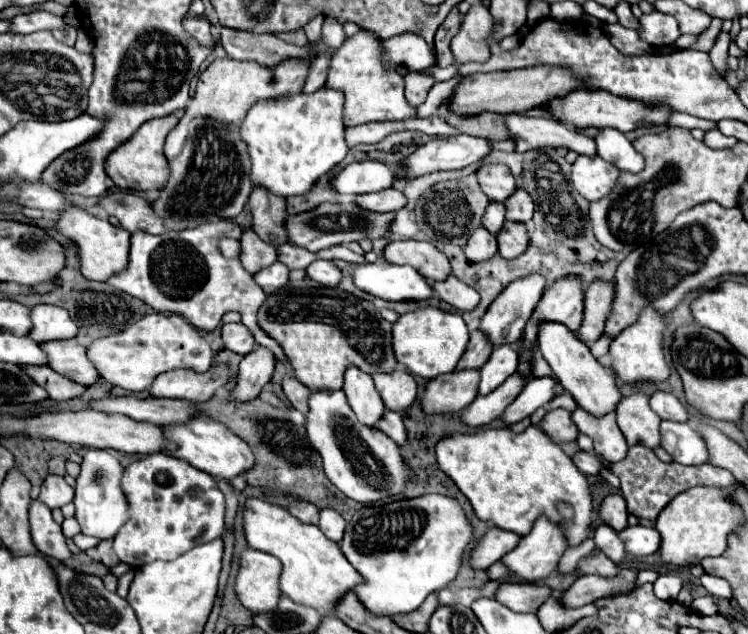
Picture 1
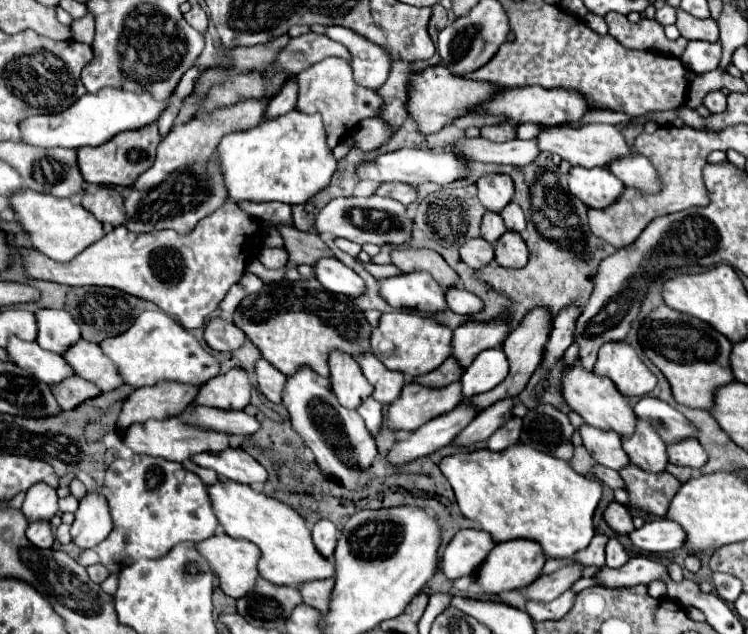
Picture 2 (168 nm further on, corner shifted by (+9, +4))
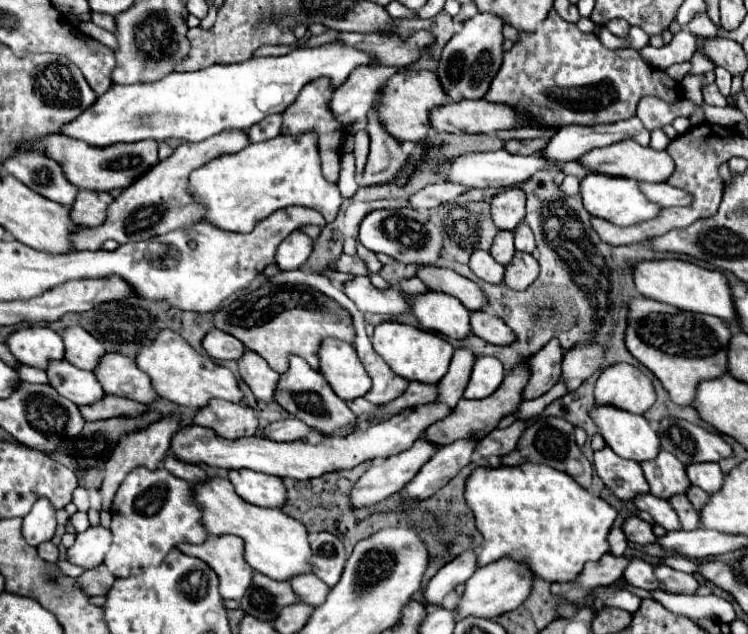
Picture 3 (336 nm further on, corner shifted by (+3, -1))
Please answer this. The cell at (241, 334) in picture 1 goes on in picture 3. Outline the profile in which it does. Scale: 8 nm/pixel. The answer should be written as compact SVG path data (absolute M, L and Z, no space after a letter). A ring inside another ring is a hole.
M216 328L206 334L202 346L216 360L238 360L244 354L244 344L238 338Z

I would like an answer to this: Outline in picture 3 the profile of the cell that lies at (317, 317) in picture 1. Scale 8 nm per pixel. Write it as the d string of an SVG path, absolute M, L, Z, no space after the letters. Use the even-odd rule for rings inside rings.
M264 284L252 292L244 292L228 308L222 308L214 314L214 324L216 328L242 340L246 348L258 352L278 374L288 370L288 358L292 354L304 358L312 368L318 370L318 350L322 340L338 338L352 344L356 336L350 312L336 300L324 296L320 290L304 284Z

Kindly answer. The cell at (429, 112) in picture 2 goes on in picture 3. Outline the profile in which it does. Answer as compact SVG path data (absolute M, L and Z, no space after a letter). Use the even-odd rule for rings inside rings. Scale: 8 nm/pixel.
M400 70L398 74L394 74L388 82L388 86L382 90L382 96L378 100L378 112L380 112L380 120L386 126L386 130L400 142L422 142L432 126L428 124L428 114L436 108L436 106L444 106L448 104L448 96L444 94L444 90L440 90L440 80L436 78L434 72L426 72L426 70Z

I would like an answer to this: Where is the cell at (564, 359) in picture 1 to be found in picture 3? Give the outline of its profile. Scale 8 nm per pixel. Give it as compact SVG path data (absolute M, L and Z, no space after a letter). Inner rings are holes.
M594 406L588 414L592 414L606 446L610 446L620 458L644 462L658 454L660 438L640 414L624 412L616 406Z

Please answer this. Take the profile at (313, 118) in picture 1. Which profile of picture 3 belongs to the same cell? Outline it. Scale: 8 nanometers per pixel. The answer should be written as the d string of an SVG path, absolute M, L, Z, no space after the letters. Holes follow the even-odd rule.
M306 132L306 134L298 134L298 136L280 134L276 138L250 144L236 154L222 154L220 158L214 158L212 162L204 164L200 170L194 170L190 174L190 192L194 194L194 198L198 202L202 202L206 206L204 222L210 222L222 230L250 232L258 220L268 218L276 210L296 206L296 204L312 208L316 212L320 212L326 218L326 222L332 222L342 204L342 194L336 184L332 184L324 178L316 142L318 142L316 132Z

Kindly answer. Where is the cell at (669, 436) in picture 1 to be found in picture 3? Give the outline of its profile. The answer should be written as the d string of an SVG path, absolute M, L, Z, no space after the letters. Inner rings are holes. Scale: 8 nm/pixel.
M700 462L700 464L686 466L686 474L692 484L700 486L708 494L720 490L722 480L724 480L724 474L716 462Z

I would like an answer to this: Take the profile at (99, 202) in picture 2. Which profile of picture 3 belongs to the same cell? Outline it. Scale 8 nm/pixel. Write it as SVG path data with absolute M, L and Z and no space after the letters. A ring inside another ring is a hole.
M80 190L76 196L76 204L72 204L72 220L80 222L82 226L96 228L106 222L106 212L112 202L114 198L108 192Z

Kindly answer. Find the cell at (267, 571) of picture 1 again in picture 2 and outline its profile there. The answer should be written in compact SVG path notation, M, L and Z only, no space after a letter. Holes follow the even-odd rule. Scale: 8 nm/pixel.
M212 535L208 541L200 541L196 543L196 549L200 555L206 557L206 561L210 563L212 571L218 575L220 581L220 589L238 599L244 597L246 593L250 593L250 589L254 589L254 581L258 579L258 547L254 543L250 543L248 539L240 539L240 537L230 537L230 535Z

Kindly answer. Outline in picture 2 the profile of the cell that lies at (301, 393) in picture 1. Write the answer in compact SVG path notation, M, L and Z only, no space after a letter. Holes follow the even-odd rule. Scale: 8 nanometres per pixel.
M258 359L254 363L254 371L256 371L260 393L272 403L282 403L282 389L284 389L284 383L286 383L286 375L280 373L278 369L274 369L264 359Z

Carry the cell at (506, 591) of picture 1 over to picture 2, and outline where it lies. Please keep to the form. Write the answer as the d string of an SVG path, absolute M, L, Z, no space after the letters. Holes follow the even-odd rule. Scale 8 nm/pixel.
M574 561L570 565L560 567L552 575L538 577L534 583L520 589L520 593L526 597L526 601L530 601L530 599L552 601L552 599L560 597L564 591L568 591L582 577L582 569L584 569L584 565Z

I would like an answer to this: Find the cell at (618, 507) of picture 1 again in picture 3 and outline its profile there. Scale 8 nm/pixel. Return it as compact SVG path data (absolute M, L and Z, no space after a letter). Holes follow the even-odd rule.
M628 516L622 524L622 530L626 534L626 538L634 544L650 544L656 542L656 536L652 534L652 526L644 520L640 520L638 516Z

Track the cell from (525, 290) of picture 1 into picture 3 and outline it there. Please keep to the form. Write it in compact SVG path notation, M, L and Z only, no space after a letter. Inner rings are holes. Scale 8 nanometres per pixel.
M468 348L454 350L450 370L446 372L446 376L440 382L438 402L446 402L450 408L454 408L458 404L458 400L464 396L468 378L472 374L474 358L476 358L476 354L472 354L472 350L468 350Z

